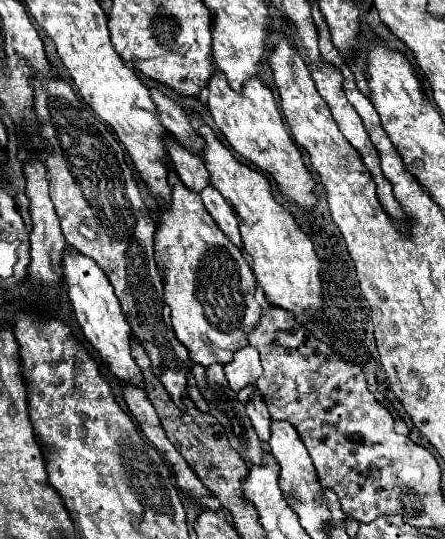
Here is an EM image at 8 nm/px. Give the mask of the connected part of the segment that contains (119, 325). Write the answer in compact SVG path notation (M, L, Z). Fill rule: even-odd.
M64 251L62 253L62 269L64 269L64 283L68 287L68 297L74 307L74 315L86 335L86 339L94 345L94 349L100 353L102 361L110 367L110 371L120 381L132 381L136 385L142 385L140 381L140 367L136 365L130 349L130 325L120 309L118 297L114 295L114 289L104 275L104 271L88 257L84 257L78 251Z

